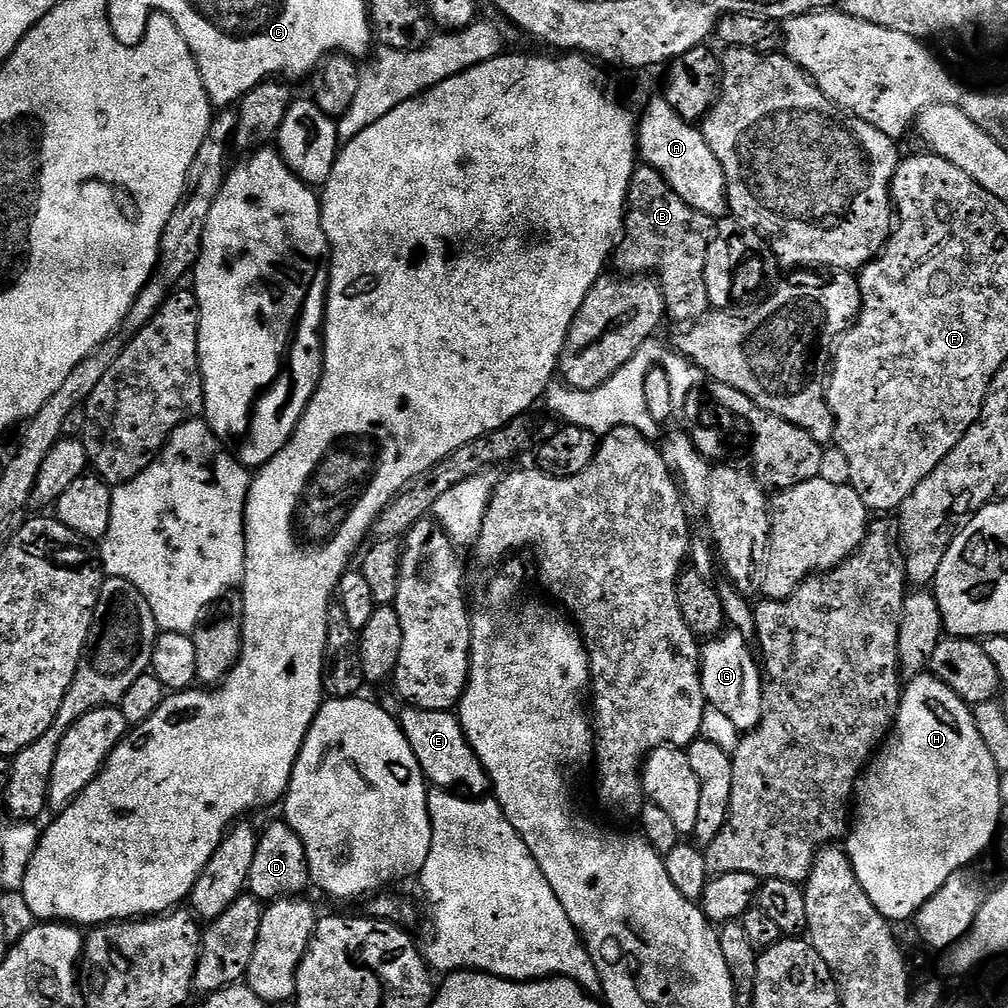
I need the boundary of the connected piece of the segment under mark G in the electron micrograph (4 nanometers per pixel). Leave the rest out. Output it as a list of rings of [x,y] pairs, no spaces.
[[[728,630],[707,641],[701,649],[700,677],[704,699],[711,707],[721,710],[741,732],[755,729],[764,713],[762,670],[748,644],[747,637],[740,632]]]

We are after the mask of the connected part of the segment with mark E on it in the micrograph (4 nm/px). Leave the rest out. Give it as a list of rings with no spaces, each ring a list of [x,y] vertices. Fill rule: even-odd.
[[[408,706],[398,719],[410,742],[410,750],[414,750],[414,758],[418,758],[418,766],[422,766],[424,778],[429,785],[445,790],[459,790],[468,798],[484,798],[489,795],[490,781],[486,770],[478,754],[474,754],[468,745],[464,727],[460,725],[460,717],[455,711],[421,712]]]

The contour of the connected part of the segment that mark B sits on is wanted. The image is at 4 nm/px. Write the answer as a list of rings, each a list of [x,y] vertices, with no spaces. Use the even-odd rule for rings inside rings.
[[[637,167],[628,191],[624,234],[618,241],[614,264],[621,268],[621,273],[636,278],[660,272],[658,283],[664,294],[667,319],[684,325],[701,320],[713,307],[706,284],[706,256],[714,238],[712,228],[712,219],[686,206],[658,170]]]

